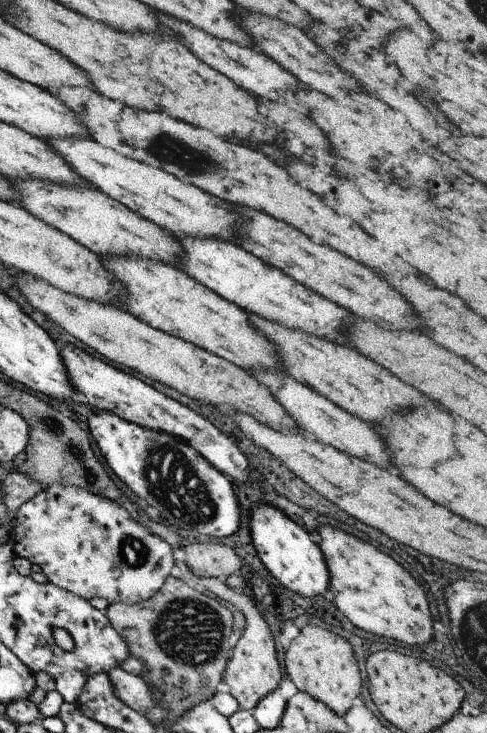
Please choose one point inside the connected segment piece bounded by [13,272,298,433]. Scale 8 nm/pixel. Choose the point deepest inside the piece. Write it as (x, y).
(119, 337)

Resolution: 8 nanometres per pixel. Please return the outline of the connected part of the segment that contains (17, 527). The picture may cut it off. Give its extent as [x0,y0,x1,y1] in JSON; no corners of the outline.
[8,486,177,605]

